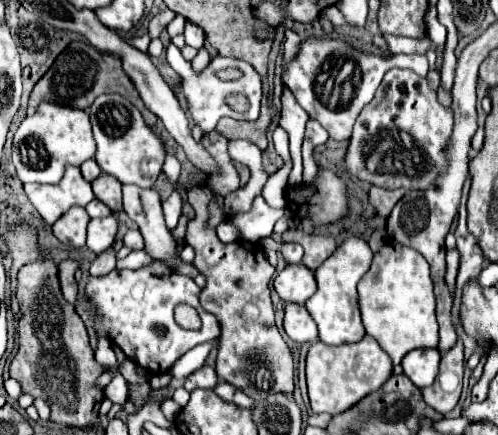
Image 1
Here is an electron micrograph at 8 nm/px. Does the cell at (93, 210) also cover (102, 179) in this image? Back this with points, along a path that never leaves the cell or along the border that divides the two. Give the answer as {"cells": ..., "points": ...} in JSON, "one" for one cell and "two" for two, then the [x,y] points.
{"cells":"two","points":[[95,199],[100,200],[101,202],[103,202],[103,204],[106,204],[109,208],[111,208],[111,210],[113,210],[115,214]]}

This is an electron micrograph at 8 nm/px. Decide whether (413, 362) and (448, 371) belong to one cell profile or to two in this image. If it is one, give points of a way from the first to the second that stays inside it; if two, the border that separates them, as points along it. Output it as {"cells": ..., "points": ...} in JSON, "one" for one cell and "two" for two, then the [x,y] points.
{"cells":"two","points":[[422,389],[426,388],[427,386],[430,386],[435,381],[435,378],[439,373],[440,359],[442,355]]}

